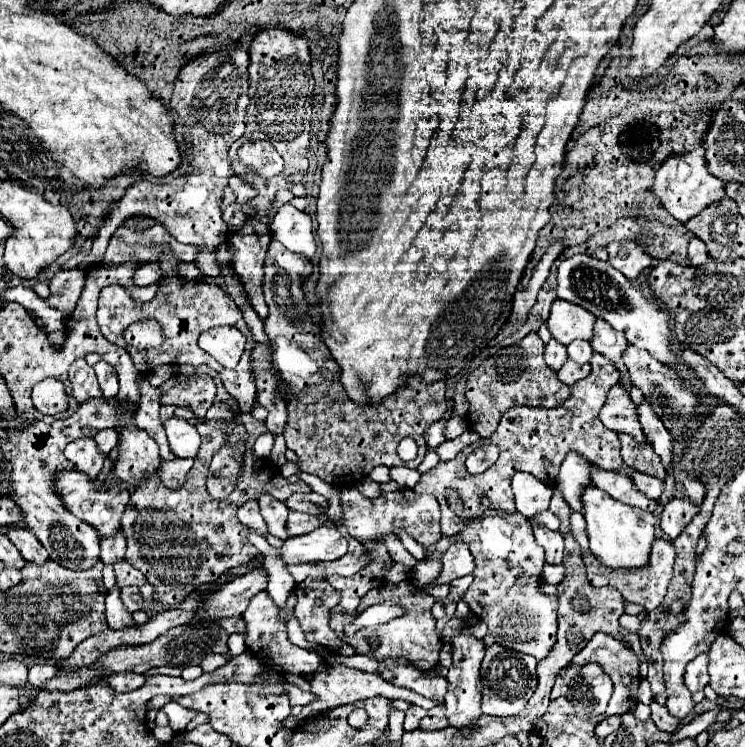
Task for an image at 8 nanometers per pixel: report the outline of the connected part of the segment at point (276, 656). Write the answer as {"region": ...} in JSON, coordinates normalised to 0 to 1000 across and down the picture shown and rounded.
{"region":[[[348,794],[337,802],[332,818],[326,821],[326,829],[332,834],[332,853],[329,861],[332,866],[340,871],[340,877],[361,896],[372,896],[372,901],[383,904],[383,901],[396,901],[396,904],[415,904],[415,901],[426,901],[426,896],[436,893],[436,885],[423,874],[423,871],[409,871],[399,863],[393,863],[385,855],[385,842],[383,834],[374,829],[372,823],[372,810],[366,807],[366,802],[361,799],[361,794]]]}

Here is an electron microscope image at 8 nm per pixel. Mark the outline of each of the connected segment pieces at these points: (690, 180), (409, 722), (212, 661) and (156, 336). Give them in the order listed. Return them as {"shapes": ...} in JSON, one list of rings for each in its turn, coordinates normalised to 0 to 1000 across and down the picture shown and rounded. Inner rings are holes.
{"shapes":[[[[944,197],[933,199],[933,205],[922,205],[919,210],[901,210],[898,216],[893,216],[893,221],[887,221],[887,226],[879,234],[877,256],[887,266],[890,277],[914,299],[922,299],[954,272],[962,272],[976,264],[973,245],[949,229],[949,213]]],[[[552,944],[549,952],[544,954],[544,971],[541,971],[541,976],[544,976],[544,979],[557,979],[570,957],[573,957],[573,949],[565,949],[565,946]]],[[[281,874],[281,877],[275,877],[268,892],[272,896],[272,901],[279,901],[298,893],[302,888],[305,888],[305,882],[302,882],[301,877]]],[[[187,430],[179,432],[168,443],[168,456],[184,467],[197,467],[197,465],[211,465],[219,459],[219,446],[216,435],[208,430]]]]}

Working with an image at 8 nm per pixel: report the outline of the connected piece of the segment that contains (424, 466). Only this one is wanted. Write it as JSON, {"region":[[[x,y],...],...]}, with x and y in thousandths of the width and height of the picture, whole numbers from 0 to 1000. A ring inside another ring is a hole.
{"region":[[[574,600],[573,606],[569,612],[569,616],[561,624],[560,628],[565,635],[568,635],[576,631],[577,628],[580,628],[581,625],[584,625],[584,622],[587,622],[588,618],[589,618],[589,612],[587,606],[584,606],[584,601]]]}

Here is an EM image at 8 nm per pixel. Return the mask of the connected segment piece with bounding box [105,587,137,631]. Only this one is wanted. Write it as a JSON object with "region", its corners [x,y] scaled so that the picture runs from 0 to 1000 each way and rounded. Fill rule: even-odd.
{"region":[[[154,786],[154,788],[149,788],[146,794],[144,794],[144,818],[141,818],[141,823],[144,823],[144,837],[146,837],[146,842],[152,842],[152,845],[160,845],[160,842],[170,842],[170,839],[181,839],[184,834],[179,831],[179,826],[176,826],[176,818],[173,815],[168,815],[168,810],[162,807],[162,799],[160,799],[160,786]]]}

